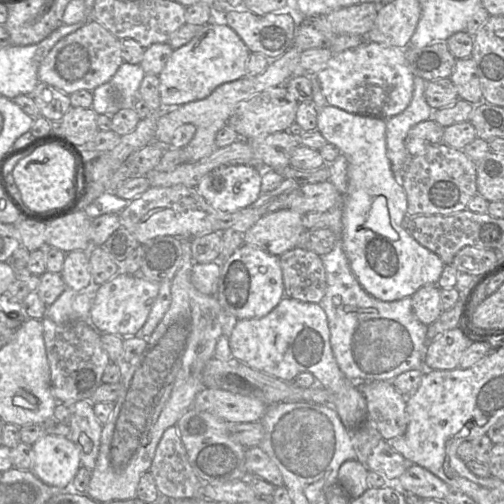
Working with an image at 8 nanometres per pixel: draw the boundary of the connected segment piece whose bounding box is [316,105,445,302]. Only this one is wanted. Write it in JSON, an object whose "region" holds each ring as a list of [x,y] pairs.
{"region":[[[327,105],[317,114],[317,129],[347,160],[347,190],[343,194],[342,244],[350,268],[362,288],[381,301],[395,301],[412,295],[422,286],[437,285],[445,264],[438,255],[420,245],[402,227],[407,215],[407,197],[387,157],[386,119],[346,112]]]}

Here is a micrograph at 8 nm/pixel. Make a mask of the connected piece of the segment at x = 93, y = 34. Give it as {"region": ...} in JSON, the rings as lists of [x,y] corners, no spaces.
{"region":[[[94,19],[60,39],[38,69],[38,79],[70,95],[78,90],[93,91],[108,82],[124,62],[121,40]]]}

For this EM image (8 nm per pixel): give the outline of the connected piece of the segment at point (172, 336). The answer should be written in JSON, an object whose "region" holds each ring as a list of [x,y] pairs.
{"region":[[[180,238],[183,250],[181,266],[171,280],[171,303],[162,320],[159,322],[153,333],[147,338],[147,345],[144,351],[133,358],[127,365],[123,366],[123,374],[120,380],[121,390],[117,400],[114,402],[113,412],[102,427],[101,442],[96,465],[92,470],[91,480],[88,485],[87,495],[98,502],[109,502],[114,500],[129,500],[137,497],[137,487],[140,477],[149,471],[155,456],[156,448],[160,442],[163,433],[169,427],[175,426],[182,415],[189,410],[195,401],[196,396],[204,390],[205,386],[202,382],[202,372],[206,363],[214,357],[216,344],[221,335],[224,334],[224,326],[227,328],[229,324],[229,314],[221,307],[216,296],[205,295],[195,289],[191,282],[191,271],[193,266],[193,258],[191,252],[191,239]]]}

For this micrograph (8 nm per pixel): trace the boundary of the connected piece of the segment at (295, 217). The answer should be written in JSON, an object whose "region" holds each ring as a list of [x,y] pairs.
{"region":[[[283,208],[261,217],[244,233],[244,244],[280,257],[296,247],[304,231],[303,215]]]}

